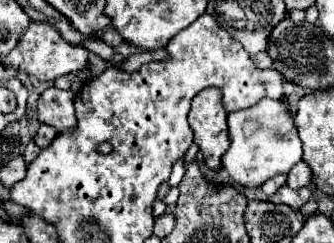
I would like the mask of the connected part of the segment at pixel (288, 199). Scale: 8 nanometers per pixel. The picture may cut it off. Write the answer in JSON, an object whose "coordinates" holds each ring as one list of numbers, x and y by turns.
{"coordinates":[[284,185,270,197,270,201,272,203,284,203,284,205,290,205,290,207,298,209,298,207,302,207,308,201,308,197,310,197,310,189,308,187,302,187,300,193,298,193,298,189,290,189,288,185]]}

